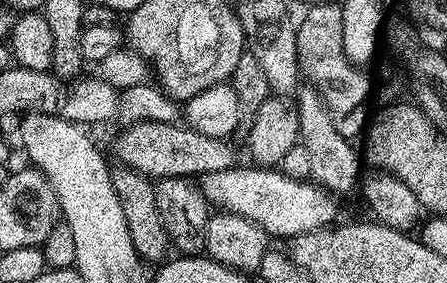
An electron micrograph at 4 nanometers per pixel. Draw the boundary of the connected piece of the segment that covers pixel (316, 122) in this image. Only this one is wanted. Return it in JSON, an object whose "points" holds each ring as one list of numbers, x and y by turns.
{"points":[[310,83,300,84,299,92,294,94,293,104,299,111,299,139,302,145,305,147,306,153,309,154,311,172,311,180,315,184,321,186,322,189,326,189,328,193,332,195,340,195,339,193,351,193,356,192,357,186,361,181,361,172,359,173,359,161,361,165,361,157,355,149,352,142,345,135,341,135,341,131,337,131,337,128,333,125,333,119,330,117,330,111,323,104,323,94]]}

